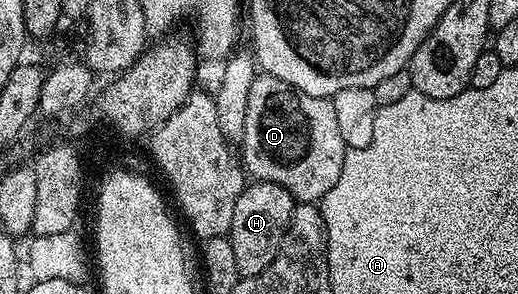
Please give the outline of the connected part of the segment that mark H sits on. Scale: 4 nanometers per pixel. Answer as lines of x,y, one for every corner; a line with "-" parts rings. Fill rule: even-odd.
252,180
244,184
237,199
237,207
233,207
233,223
229,234
240,278
261,275
261,271
265,271
265,267
273,263
283,236
287,233
296,204
293,194
277,183

